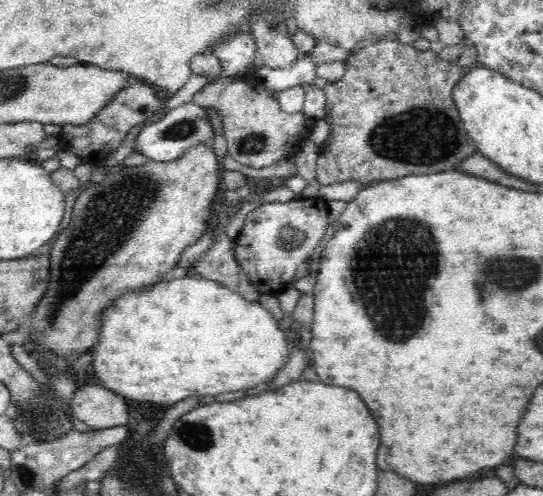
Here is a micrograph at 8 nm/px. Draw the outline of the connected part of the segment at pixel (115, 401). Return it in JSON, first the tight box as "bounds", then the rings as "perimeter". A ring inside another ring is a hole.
{"bounds":[72,384,131,428],"perimeter":[[[85,384],[72,399],[72,413],[91,428],[126,426],[131,401],[96,384]]]}

